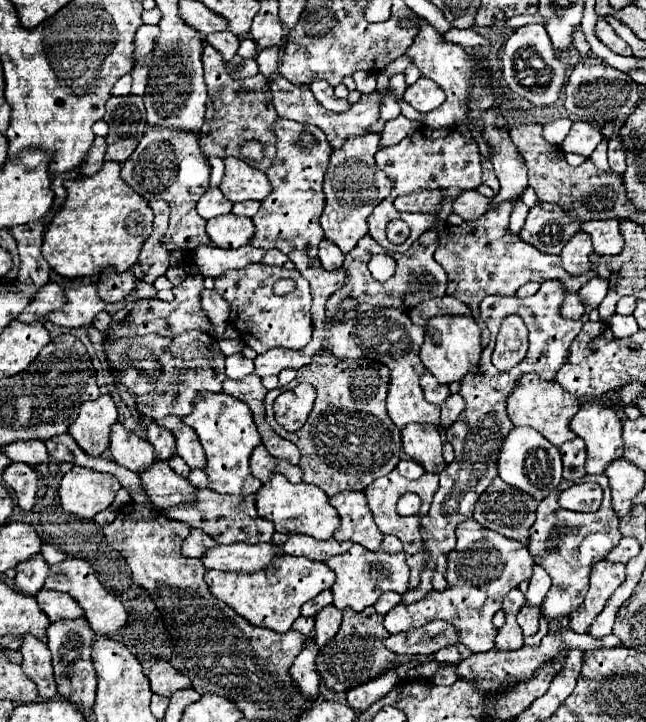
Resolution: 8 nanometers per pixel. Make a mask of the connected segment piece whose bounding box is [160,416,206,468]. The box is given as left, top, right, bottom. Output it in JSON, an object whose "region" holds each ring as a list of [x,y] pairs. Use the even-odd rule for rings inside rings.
{"region":[[[164,416],[160,420],[160,426],[170,430],[176,438],[176,454],[190,466],[190,468],[204,468],[206,456],[202,452],[202,446],[198,444],[198,436],[194,436],[192,428],[186,428],[178,416]]]}

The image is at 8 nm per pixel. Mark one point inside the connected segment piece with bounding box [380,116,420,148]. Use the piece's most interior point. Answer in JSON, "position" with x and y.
{"position":[395,130]}

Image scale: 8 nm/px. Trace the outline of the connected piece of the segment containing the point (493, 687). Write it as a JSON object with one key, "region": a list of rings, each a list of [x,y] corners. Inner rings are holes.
{"region":[[[558,628],[556,634],[546,634],[542,638],[542,644],[540,646],[524,646],[524,648],[518,648],[518,650],[496,650],[492,648],[490,652],[482,652],[482,654],[472,654],[470,658],[462,660],[456,670],[458,670],[458,676],[464,678],[464,680],[474,680],[478,690],[484,690],[484,692],[498,692],[498,690],[504,690],[504,688],[510,688],[514,686],[516,682],[520,680],[528,680],[532,678],[532,674],[536,672],[536,668],[540,668],[544,662],[550,662],[554,660],[562,650],[570,650],[570,648],[580,648],[580,650],[596,650],[596,648],[602,648],[602,640],[596,640],[588,634],[576,634],[568,628]]]}

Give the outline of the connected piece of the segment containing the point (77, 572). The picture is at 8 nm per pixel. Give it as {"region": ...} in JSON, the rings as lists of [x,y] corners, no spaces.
{"region":[[[66,558],[62,560],[60,564],[54,564],[50,566],[50,572],[46,576],[46,582],[42,586],[44,590],[58,590],[58,592],[66,592],[70,594],[86,612],[86,620],[90,624],[90,628],[96,632],[96,634],[104,634],[104,636],[112,636],[118,628],[122,628],[126,624],[126,610],[122,606],[122,602],[112,596],[102,584],[100,580],[96,578],[92,566],[82,560],[82,558]]]}

